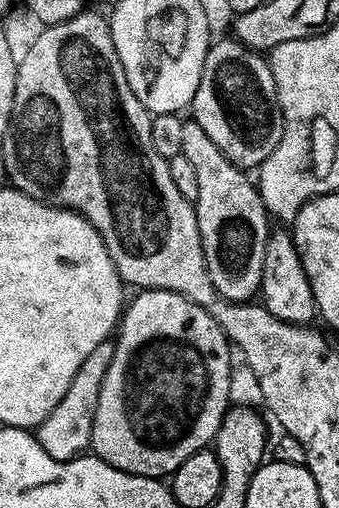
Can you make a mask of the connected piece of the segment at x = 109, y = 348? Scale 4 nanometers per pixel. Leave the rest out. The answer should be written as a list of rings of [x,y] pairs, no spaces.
[[[107,341],[96,345],[88,357],[84,357],[84,365],[76,369],[76,377],[72,377],[72,385],[68,385],[68,393],[60,397],[56,409],[44,417],[44,421],[36,428],[38,444],[48,453],[48,457],[57,459],[76,459],[91,446],[92,425],[96,417],[96,405],[100,401],[100,385],[108,373],[108,365],[112,365],[113,342]]]

